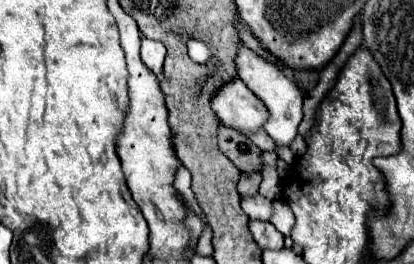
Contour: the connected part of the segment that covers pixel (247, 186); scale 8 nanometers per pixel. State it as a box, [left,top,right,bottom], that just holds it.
[237,172,261,196]

